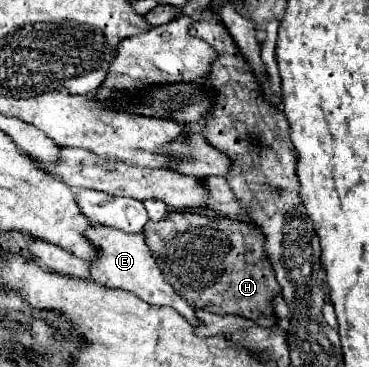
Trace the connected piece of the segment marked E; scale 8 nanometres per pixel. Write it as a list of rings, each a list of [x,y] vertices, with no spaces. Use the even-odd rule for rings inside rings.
[[[97,224],[97,226],[89,226],[83,232],[83,236],[97,250],[97,260],[93,260],[91,266],[89,266],[93,282],[97,282],[97,284],[101,284],[105,288],[129,290],[129,292],[141,296],[149,304],[171,306],[179,314],[183,314],[187,318],[187,322],[191,322],[193,326],[197,324],[195,308],[189,308],[189,304],[185,304],[185,300],[181,300],[177,296],[177,292],[173,290],[173,286],[169,282],[165,282],[165,278],[161,276],[159,266],[155,264],[149,248],[147,248],[147,244],[143,240],[143,234],[127,234],[127,232],[121,232],[117,228]]]

